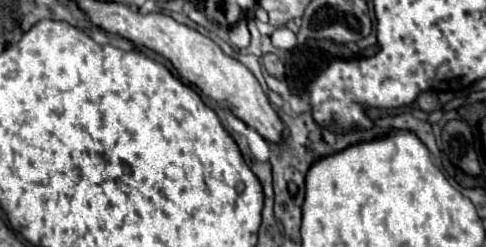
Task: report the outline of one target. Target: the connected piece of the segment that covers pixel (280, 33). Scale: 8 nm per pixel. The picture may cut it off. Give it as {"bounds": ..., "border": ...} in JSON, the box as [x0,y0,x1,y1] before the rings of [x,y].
{"bounds":[271,28,297,50],"border":[[[277,28],[273,34],[271,34],[271,42],[275,48],[279,50],[291,50],[295,44],[297,44],[297,36],[289,30],[289,28]]]}

